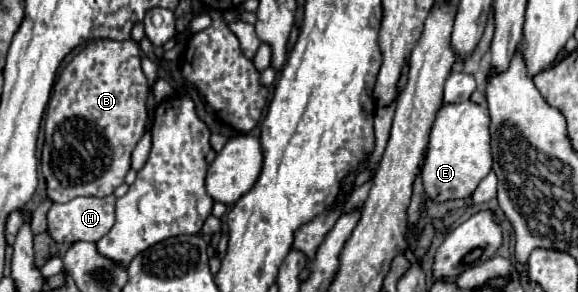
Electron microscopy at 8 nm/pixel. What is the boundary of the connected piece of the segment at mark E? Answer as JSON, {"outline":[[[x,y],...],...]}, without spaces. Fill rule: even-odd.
{"outline":[[[471,100],[461,104],[445,104],[433,122],[427,160],[421,172],[425,194],[433,202],[463,200],[471,196],[477,184],[491,170],[491,148],[489,148],[489,112],[485,106],[473,104]]]}

